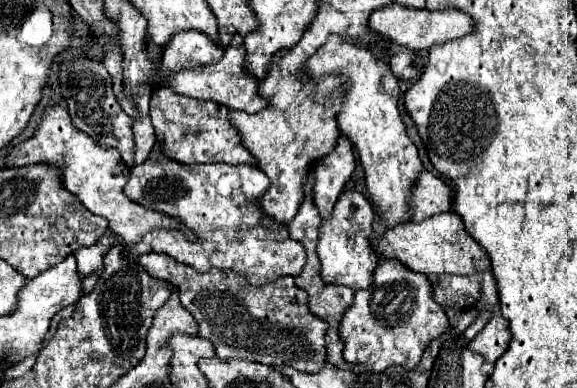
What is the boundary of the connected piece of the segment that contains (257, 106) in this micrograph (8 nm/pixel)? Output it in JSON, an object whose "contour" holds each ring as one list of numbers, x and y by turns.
{"contour":[[234,34,232,42,224,50,222,58,218,62,214,62,212,66,188,66,188,68,182,68,178,72,174,72,174,74,164,76,160,72,160,68,162,68,160,60,156,60,152,86,154,88,170,88,176,94,182,94,182,96,188,96,188,98,196,98,196,100,212,100,216,104,224,104,224,106,234,108,234,110,244,110,248,114,260,112,266,106,266,100,260,98,258,92,256,92,258,80,252,78,250,74,246,74,246,70,242,68,240,54,246,54,244,42,242,42,240,34]]}

